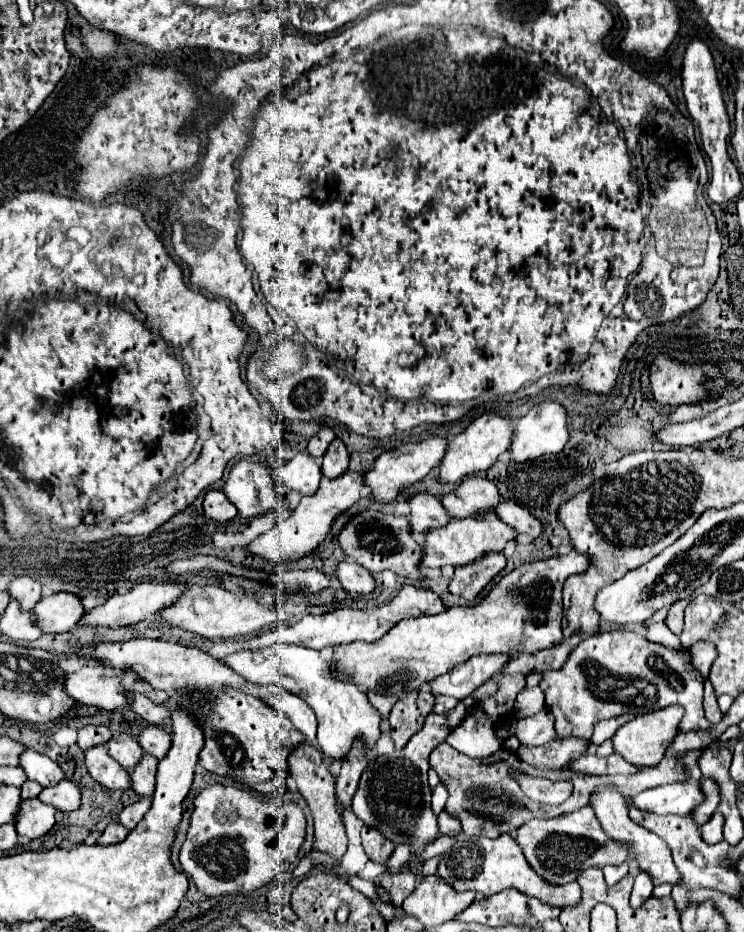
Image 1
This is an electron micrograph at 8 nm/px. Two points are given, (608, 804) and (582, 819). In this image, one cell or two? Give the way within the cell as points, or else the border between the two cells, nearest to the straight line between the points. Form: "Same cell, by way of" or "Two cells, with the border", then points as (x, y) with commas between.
Two cells, with the border (590, 805), (595, 811), (595, 816), (597, 816), (597, 820), (601, 828), (604, 829), (605, 834), (613, 842), (632, 849), (634, 853)

